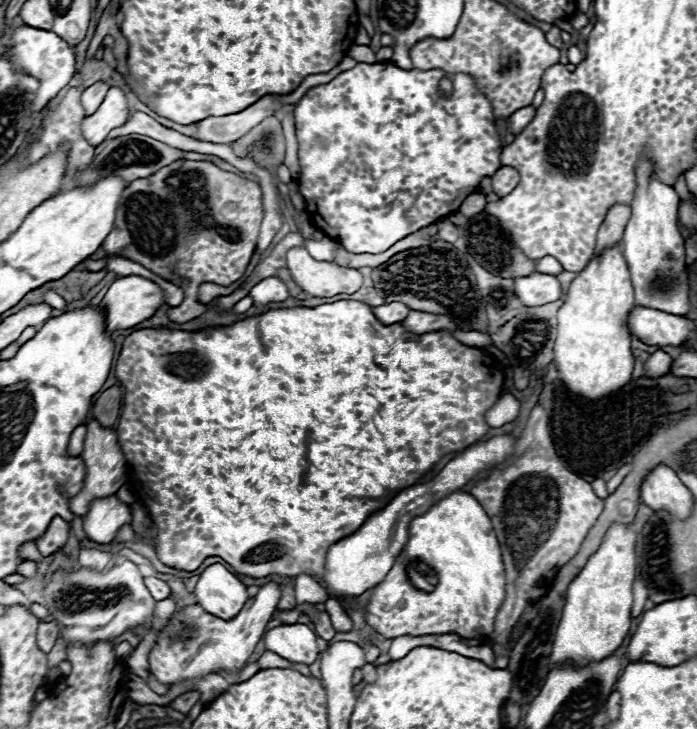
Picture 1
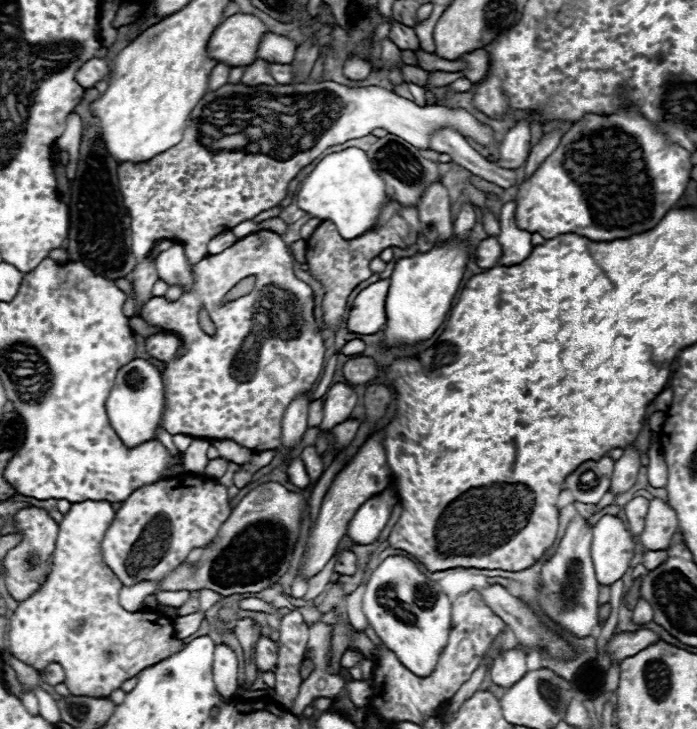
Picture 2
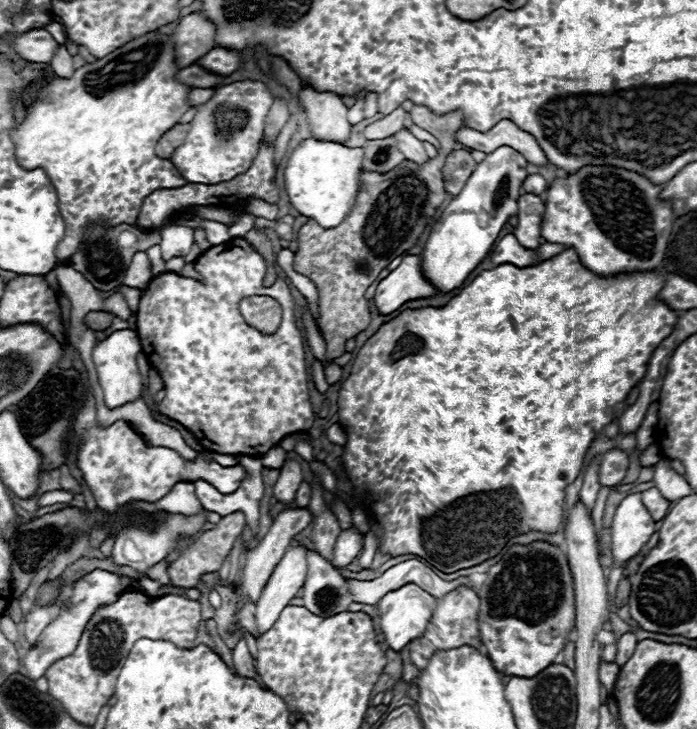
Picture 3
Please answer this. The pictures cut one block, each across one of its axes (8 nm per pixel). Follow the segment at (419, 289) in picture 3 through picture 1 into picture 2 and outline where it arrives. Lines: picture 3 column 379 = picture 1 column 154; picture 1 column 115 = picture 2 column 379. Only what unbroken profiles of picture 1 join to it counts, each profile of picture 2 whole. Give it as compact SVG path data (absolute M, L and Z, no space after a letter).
M380 280L376 284L370 284L366 290L362 290L348 314L346 330L356 336L366 336L366 334L376 334L384 328L386 324L386 294L388 294L390 280Z

